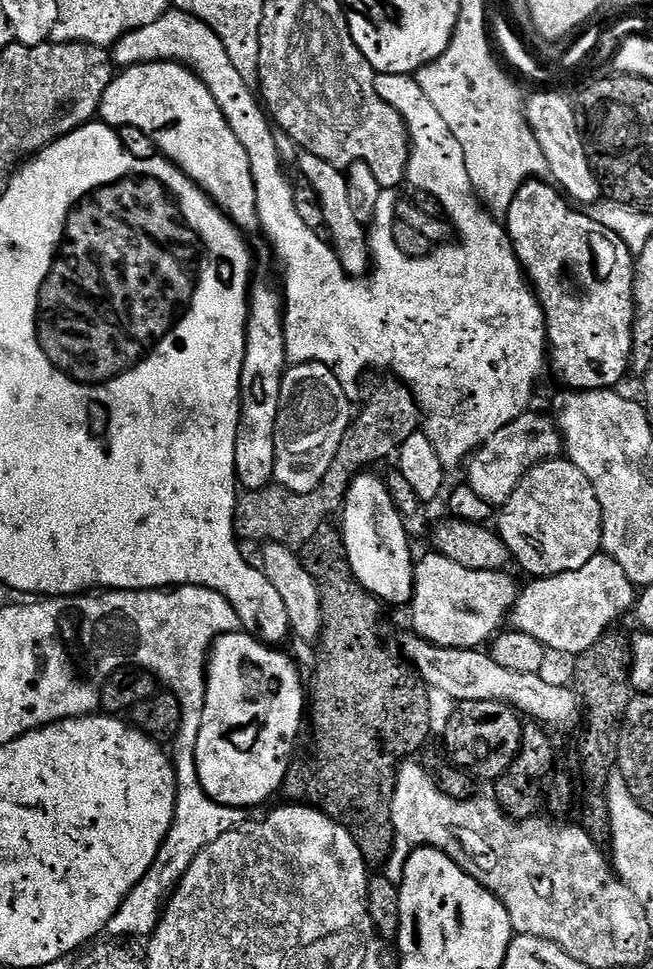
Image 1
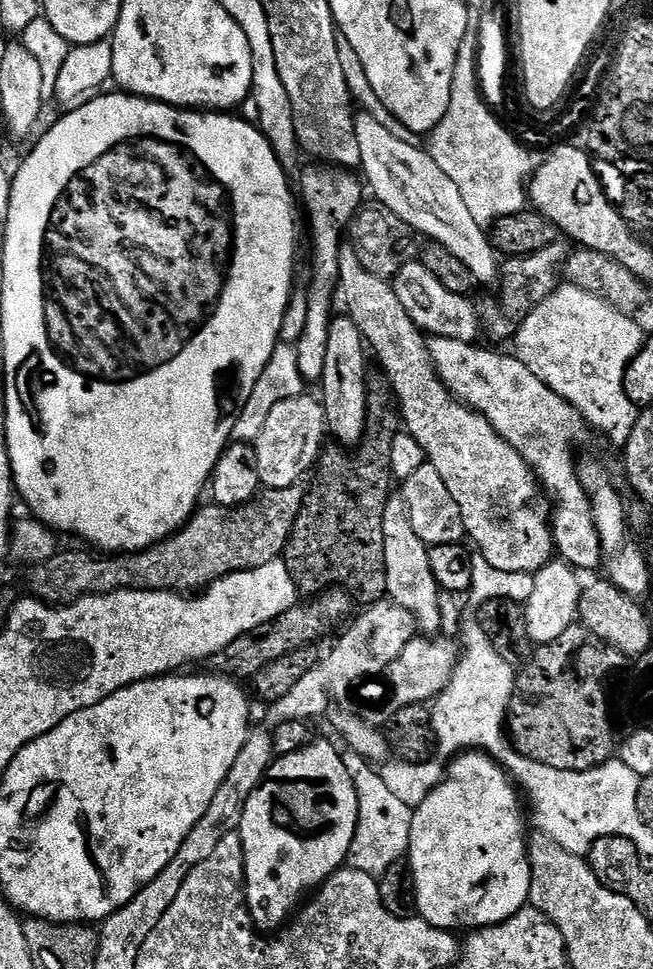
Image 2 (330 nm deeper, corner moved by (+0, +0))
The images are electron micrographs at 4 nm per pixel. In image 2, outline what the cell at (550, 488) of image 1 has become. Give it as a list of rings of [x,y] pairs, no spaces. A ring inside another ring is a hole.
[[[344,246],[338,258],[338,274],[340,275],[338,296],[344,299],[343,311],[358,326],[364,343],[376,355],[382,371],[388,376],[396,395],[396,403],[400,409],[403,427],[422,446],[427,463],[438,470],[442,482],[446,482],[446,490],[450,490],[450,498],[458,502],[458,510],[462,510],[462,522],[467,539],[476,543],[475,551],[483,555],[495,569],[506,572],[537,573],[550,563],[554,556],[553,529],[549,521],[544,521],[542,513],[536,509],[536,488],[538,480],[527,462],[518,454],[518,450],[510,447],[495,432],[494,426],[486,417],[472,411],[448,391],[447,386],[437,375],[436,367],[428,352],[425,333],[411,321],[405,307],[398,302],[393,285],[387,280],[378,278],[378,274],[370,274],[362,262],[358,262],[355,248]]]

